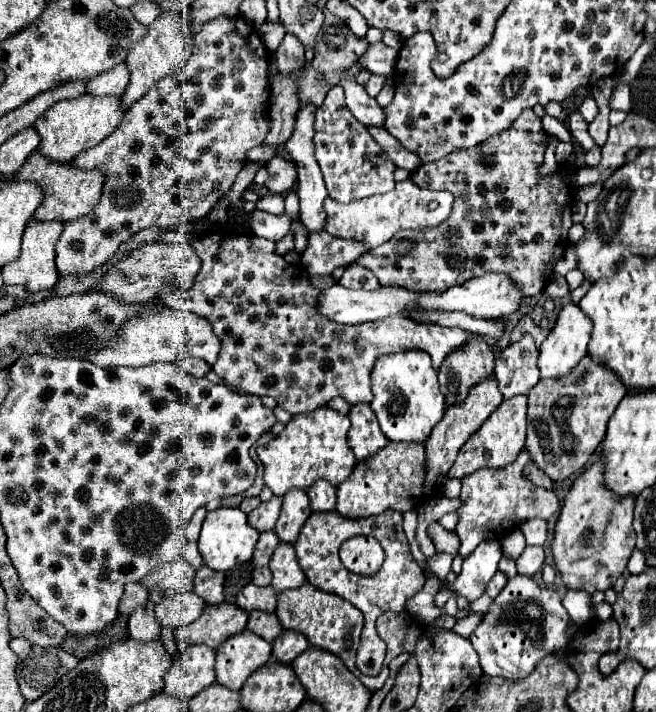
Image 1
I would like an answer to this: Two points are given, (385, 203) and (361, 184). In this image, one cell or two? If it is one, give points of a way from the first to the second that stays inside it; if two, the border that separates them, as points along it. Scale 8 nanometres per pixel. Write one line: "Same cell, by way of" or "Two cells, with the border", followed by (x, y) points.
Two cells, with the border (328, 197), (339, 203), (360, 201), (375, 195), (394, 192), (397, 181)

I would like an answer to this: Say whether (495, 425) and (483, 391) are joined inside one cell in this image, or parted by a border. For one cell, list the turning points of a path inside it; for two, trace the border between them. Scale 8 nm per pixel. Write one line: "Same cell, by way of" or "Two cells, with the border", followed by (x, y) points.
Two cells, with the border (447, 474), (454, 465), (460, 453), (460, 448), (472, 437), (472, 434), (479, 431), (482, 424), (490, 417), (490, 414), (500, 406), (503, 399)

